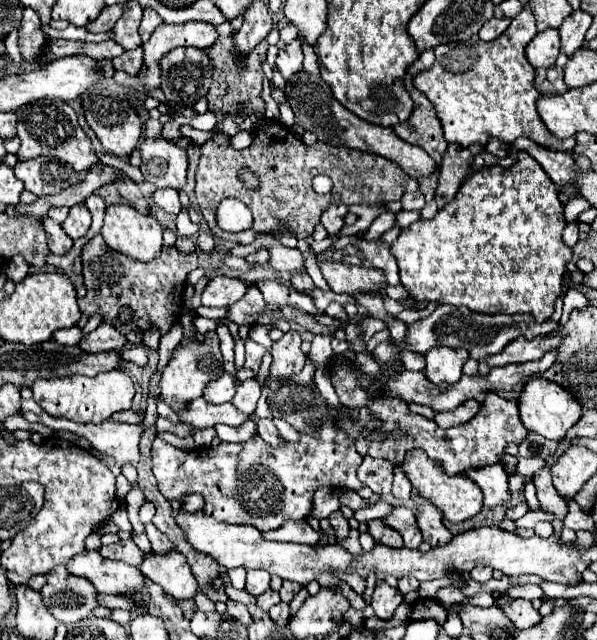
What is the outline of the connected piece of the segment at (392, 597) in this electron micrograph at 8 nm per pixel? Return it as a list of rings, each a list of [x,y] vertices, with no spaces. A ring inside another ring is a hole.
[[[386,582],[376,584],[372,594],[372,608],[380,620],[390,620],[400,602],[402,602],[402,594],[398,592],[398,588],[388,586]]]

